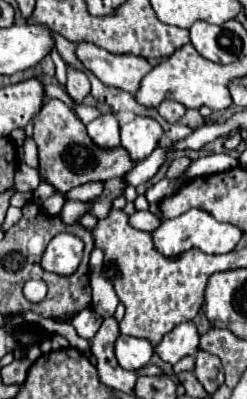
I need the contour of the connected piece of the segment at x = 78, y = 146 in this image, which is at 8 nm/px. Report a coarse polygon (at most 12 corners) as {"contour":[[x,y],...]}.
{"contour":[[60,100],[34,116],[40,178],[62,194],[104,182],[92,216],[104,218],[134,166],[100,150]]}

